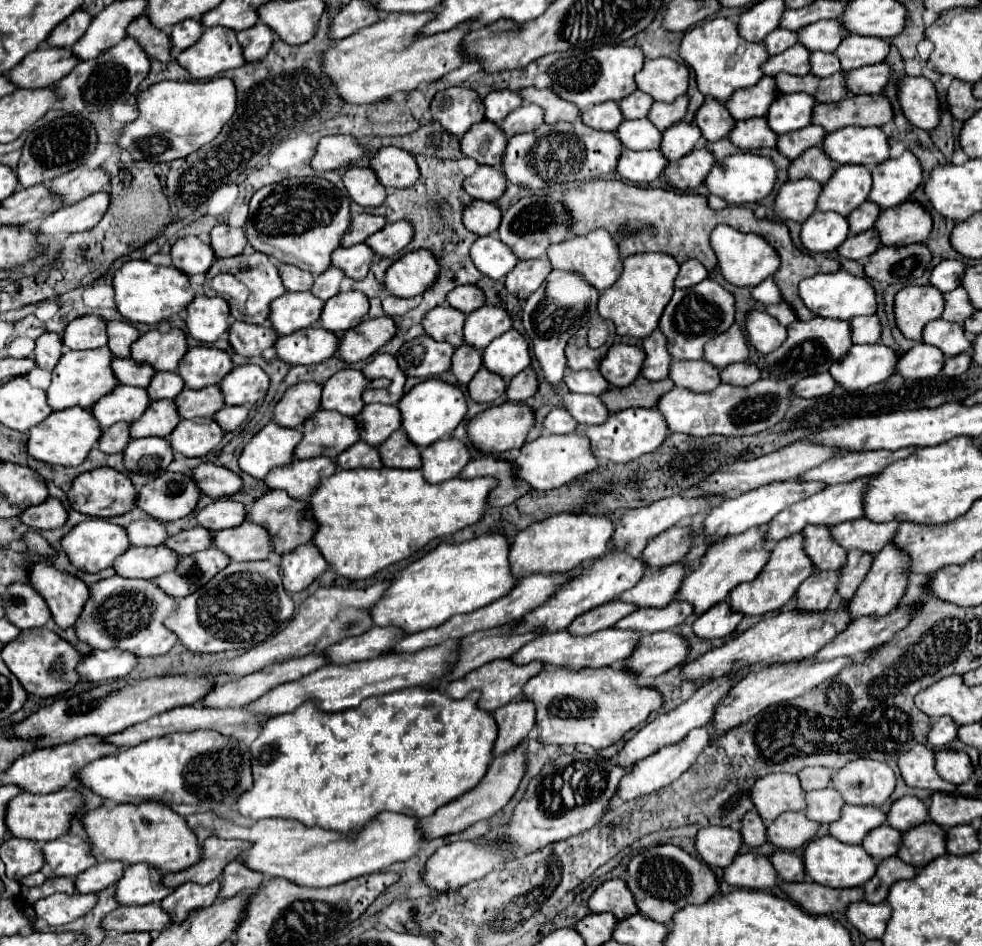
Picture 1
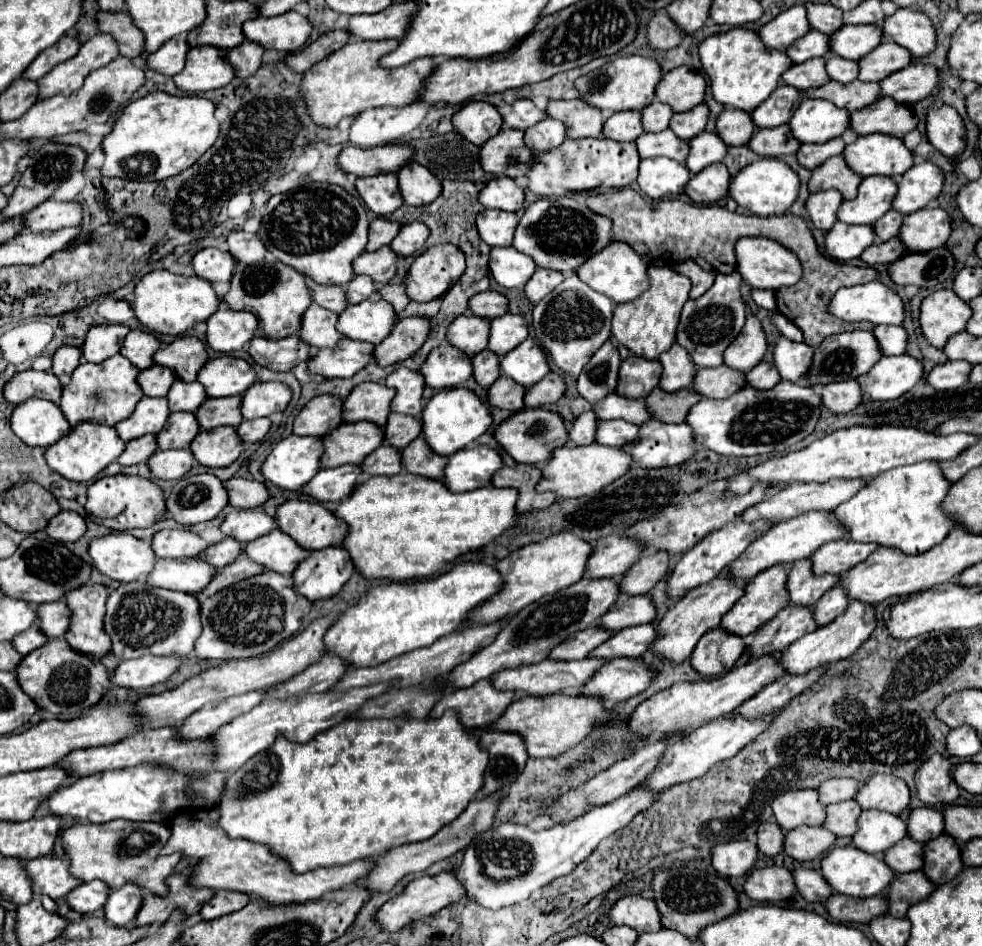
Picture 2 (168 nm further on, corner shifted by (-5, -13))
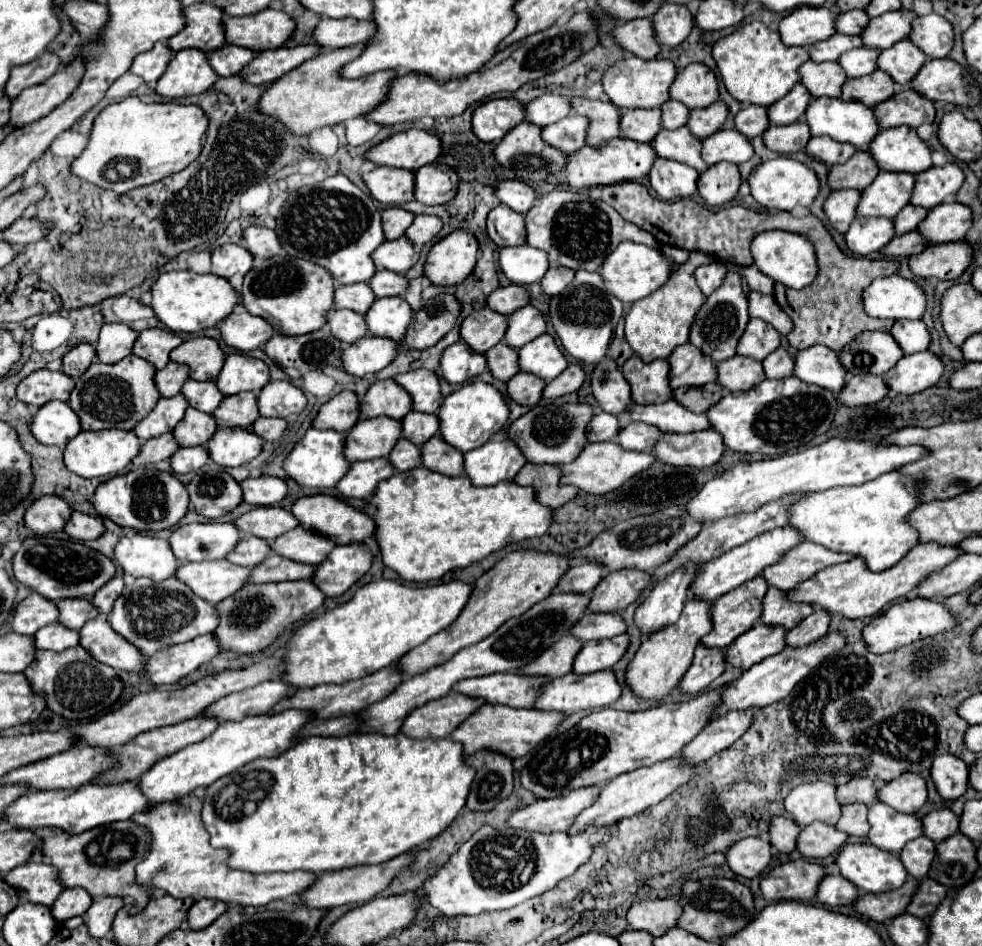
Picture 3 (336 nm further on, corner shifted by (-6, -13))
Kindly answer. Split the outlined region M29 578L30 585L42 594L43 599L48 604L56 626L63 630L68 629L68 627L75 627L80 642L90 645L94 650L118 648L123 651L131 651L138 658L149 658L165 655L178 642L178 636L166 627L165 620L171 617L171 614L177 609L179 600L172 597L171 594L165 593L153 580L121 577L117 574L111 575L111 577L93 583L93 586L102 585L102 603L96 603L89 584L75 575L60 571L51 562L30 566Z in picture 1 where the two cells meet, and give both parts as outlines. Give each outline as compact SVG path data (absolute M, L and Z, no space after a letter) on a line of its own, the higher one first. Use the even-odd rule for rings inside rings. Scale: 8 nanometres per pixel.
M42 562L29 568L30 585L42 594L59 629L75 627L92 596L92 589L75 575Z
M115 574L93 583L93 586L95 585L102 585L102 603L96 603L93 595L88 598L82 615L75 623L75 630L80 642L90 645L94 650L118 648L123 651L131 651L138 658L165 655L178 642L178 636L166 627L165 620L171 617L171 614L177 609L179 600L172 597L171 594L165 593L153 580L121 577Z

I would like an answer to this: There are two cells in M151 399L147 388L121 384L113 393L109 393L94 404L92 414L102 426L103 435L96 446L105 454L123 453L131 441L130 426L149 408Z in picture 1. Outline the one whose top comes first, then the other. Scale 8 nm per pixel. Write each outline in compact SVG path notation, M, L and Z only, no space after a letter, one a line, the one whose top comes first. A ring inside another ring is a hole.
M121 384L113 393L109 393L94 404L92 414L103 430L127 421L133 423L149 408L151 399L147 388Z
M119 421L108 430L103 430L101 440L97 442L96 446L105 454L123 453L131 441L130 426L131 423L127 421Z

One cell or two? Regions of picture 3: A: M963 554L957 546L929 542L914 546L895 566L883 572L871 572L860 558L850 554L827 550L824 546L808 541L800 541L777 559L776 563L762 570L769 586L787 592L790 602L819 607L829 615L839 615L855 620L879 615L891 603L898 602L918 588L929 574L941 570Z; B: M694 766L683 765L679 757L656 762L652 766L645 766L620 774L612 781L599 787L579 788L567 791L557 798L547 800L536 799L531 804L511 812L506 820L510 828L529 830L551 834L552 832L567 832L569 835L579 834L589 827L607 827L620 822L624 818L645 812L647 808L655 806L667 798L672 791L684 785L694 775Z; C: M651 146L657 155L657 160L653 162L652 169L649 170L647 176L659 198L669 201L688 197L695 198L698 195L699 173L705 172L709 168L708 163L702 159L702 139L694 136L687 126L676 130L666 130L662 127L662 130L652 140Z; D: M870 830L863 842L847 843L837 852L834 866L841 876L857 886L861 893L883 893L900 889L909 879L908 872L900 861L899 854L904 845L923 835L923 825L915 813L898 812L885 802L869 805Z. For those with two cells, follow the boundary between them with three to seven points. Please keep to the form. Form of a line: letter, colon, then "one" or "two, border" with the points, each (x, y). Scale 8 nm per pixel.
A: two, border (854, 558), (827, 565), (786, 591)
B: two, border (600, 788), (593, 802), (584, 807), (575, 816), (567, 831)
C: two, border (657, 157), (661, 156), (682, 161), (685, 164), (691, 165), (698, 173)
D: two, border (865, 841), (882, 849), (898, 855)

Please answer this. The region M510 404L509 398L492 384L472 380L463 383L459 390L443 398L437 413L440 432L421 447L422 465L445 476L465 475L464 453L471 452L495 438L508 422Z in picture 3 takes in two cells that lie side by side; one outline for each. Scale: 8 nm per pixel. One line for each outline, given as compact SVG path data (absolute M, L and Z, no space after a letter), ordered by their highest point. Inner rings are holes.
M472 380L463 383L459 390L443 398L437 413L440 422L439 435L462 453L471 452L495 438L505 426L510 416L510 404L509 398L492 384Z
M436 434L421 447L422 465L445 476L465 475L464 453Z

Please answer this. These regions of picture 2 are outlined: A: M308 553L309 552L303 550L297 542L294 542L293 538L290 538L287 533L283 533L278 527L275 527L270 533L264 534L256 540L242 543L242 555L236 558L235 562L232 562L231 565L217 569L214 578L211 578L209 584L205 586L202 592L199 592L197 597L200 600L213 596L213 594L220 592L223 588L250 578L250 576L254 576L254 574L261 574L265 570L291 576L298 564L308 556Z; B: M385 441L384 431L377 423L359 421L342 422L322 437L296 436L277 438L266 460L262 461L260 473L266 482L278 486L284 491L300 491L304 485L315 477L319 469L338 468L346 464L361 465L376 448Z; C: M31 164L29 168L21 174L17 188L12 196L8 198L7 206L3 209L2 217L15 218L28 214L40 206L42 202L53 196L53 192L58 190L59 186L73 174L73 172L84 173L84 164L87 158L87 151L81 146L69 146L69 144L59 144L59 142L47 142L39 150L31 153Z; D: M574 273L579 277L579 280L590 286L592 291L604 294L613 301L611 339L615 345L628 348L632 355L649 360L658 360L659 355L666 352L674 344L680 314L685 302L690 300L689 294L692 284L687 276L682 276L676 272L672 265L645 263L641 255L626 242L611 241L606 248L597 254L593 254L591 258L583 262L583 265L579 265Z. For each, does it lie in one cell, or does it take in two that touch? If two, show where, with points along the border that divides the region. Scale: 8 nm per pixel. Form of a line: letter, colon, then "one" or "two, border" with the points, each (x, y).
A: two, border (242, 555), (244, 554), (265, 569)
B: two, border (322, 437), (323, 451), (319, 461), (320, 468)
C: one
D: two, border (649, 264), (646, 269), (647, 287), (633, 299), (614, 305)

